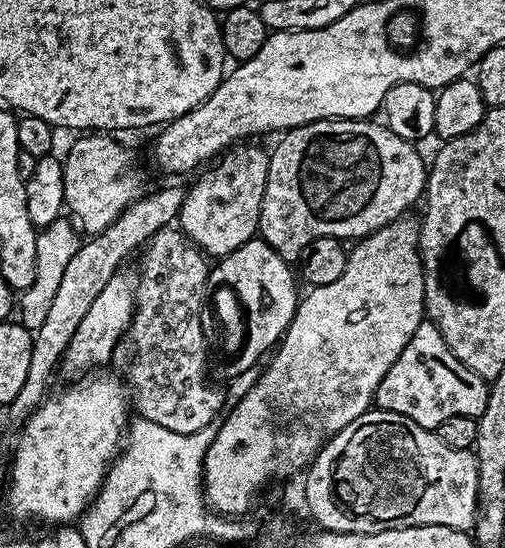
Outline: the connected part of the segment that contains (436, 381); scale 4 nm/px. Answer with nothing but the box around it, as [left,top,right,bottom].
[373,322,488,430]

